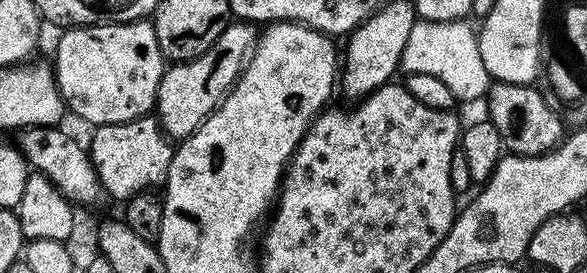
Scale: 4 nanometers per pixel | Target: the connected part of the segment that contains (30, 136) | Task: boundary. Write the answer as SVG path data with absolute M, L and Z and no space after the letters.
M30 126L20 133L19 147L30 169L36 175L46 176L74 205L93 204L102 199L103 189L86 145L68 136L61 126Z

